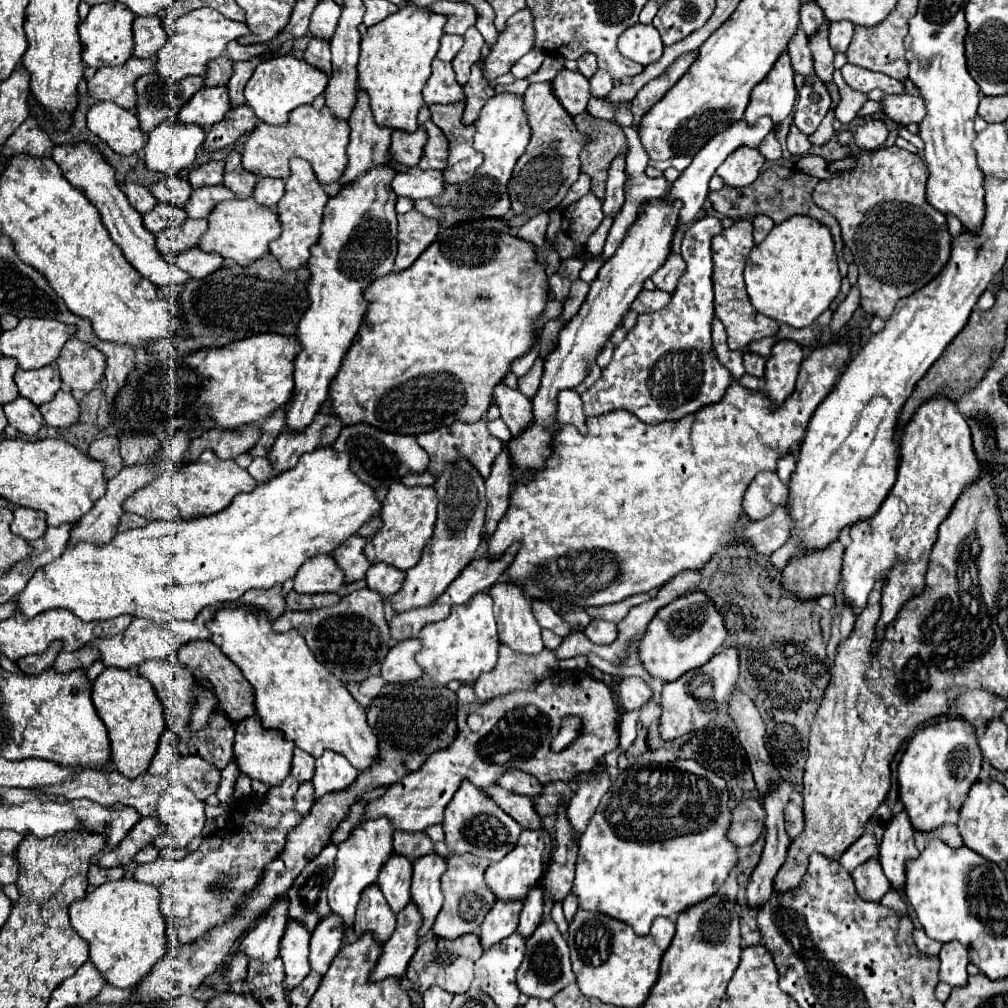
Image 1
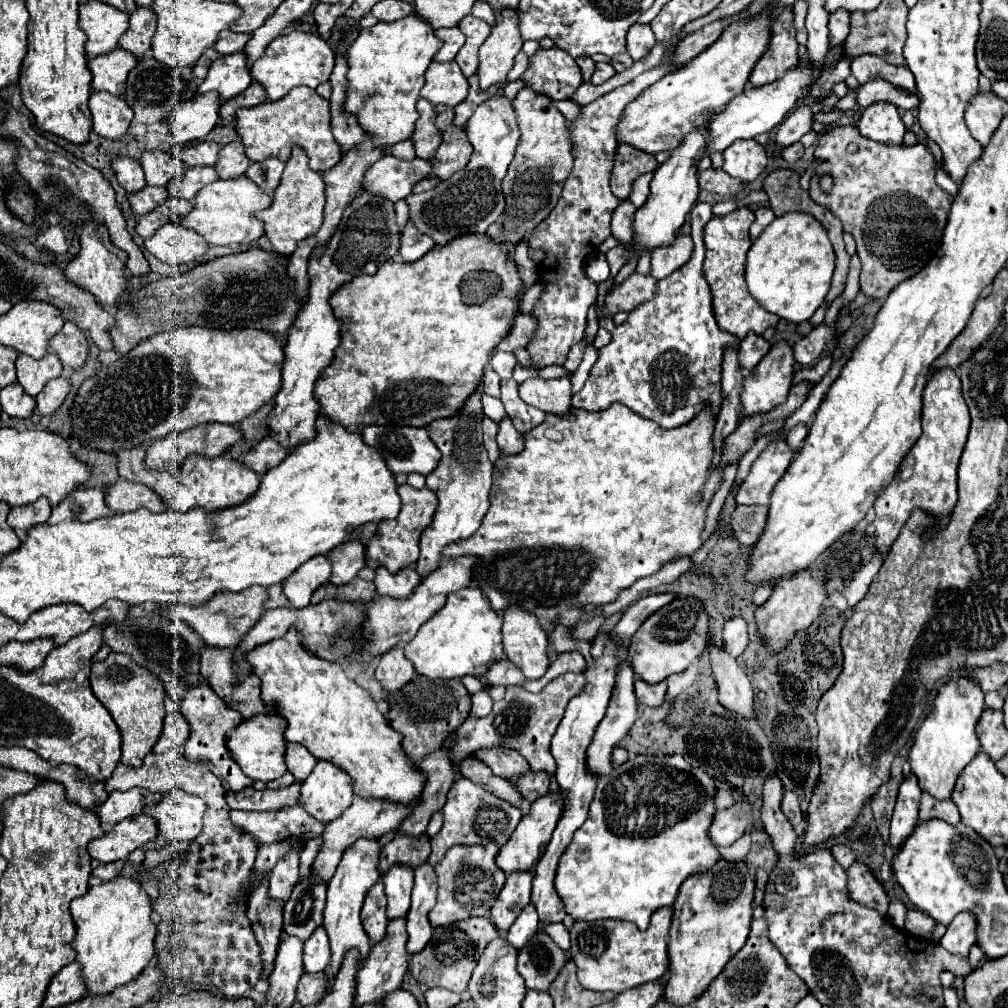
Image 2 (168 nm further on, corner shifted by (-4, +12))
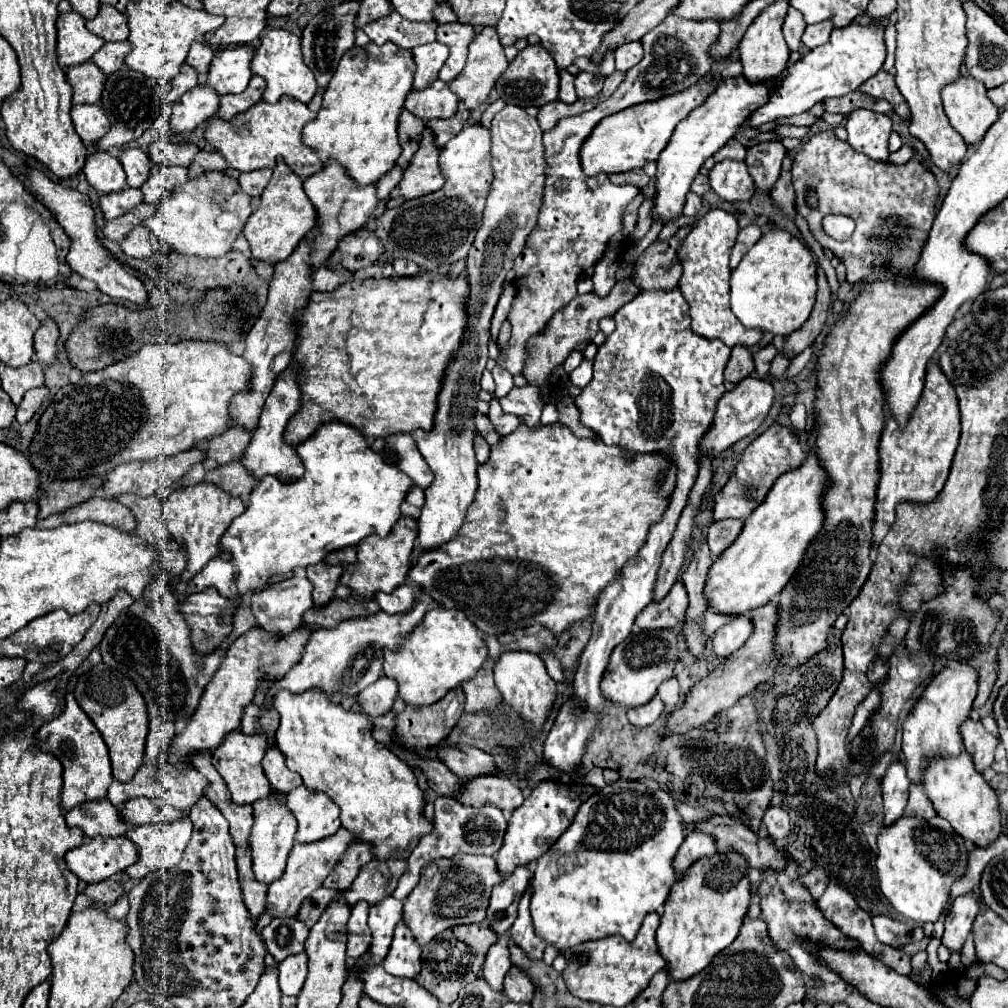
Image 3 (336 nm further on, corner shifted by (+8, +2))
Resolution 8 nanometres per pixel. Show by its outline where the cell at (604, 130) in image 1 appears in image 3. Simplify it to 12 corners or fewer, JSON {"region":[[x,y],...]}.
{"region":[[644,169],[610,175],[616,185],[636,185],[644,189],[648,175]]}

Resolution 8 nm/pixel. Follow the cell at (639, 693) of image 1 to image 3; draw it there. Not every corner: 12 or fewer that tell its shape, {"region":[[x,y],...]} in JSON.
{"region":[[656,695],[646,705],[628,709],[636,727],[648,727],[662,715],[664,705]]}

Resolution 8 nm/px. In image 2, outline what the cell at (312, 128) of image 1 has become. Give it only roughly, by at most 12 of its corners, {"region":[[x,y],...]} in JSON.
{"region":[[308,87],[242,109],[250,161],[300,145],[324,173],[342,157],[330,101]]}

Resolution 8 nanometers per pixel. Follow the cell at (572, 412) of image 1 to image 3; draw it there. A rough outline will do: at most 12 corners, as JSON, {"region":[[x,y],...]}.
{"region":[[514,387],[500,407],[528,427],[540,423],[544,401],[538,387]]}

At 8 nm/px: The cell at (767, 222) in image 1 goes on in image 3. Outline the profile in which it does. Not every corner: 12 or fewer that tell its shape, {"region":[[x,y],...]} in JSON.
{"region":[[756,225],[740,229],[730,255],[730,269],[754,247],[760,237]]}

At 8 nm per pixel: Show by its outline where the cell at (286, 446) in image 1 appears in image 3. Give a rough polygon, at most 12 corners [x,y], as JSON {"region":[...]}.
{"region":[[240,461],[208,471],[202,481],[248,499],[258,481]]}

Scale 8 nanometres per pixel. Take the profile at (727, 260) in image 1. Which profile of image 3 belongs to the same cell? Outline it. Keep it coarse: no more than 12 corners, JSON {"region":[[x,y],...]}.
{"region":[[710,209],[678,247],[692,331],[752,347],[730,311],[734,215]]}

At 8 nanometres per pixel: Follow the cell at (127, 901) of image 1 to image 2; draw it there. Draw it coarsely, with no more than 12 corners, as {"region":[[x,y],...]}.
{"region":[[114,877],[70,903],[90,995],[154,957],[152,901]]}

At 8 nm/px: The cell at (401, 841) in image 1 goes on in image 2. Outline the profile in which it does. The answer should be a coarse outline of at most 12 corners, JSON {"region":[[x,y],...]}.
{"region":[[398,835],[384,845],[380,873],[394,863],[422,865],[428,835]]}

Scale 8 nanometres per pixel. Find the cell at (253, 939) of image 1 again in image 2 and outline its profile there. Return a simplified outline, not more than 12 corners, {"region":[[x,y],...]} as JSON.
{"region":[[284,857],[268,877],[268,895],[286,905],[298,883],[298,857]]}

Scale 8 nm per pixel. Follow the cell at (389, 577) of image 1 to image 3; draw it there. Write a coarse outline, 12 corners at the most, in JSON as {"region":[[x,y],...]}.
{"region":[[400,585],[392,593],[376,593],[382,611],[394,615],[410,611],[416,591]]}

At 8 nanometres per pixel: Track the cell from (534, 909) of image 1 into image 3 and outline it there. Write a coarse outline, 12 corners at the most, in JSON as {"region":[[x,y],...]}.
{"region":[[508,939],[486,955],[482,977],[494,991],[510,969]]}

